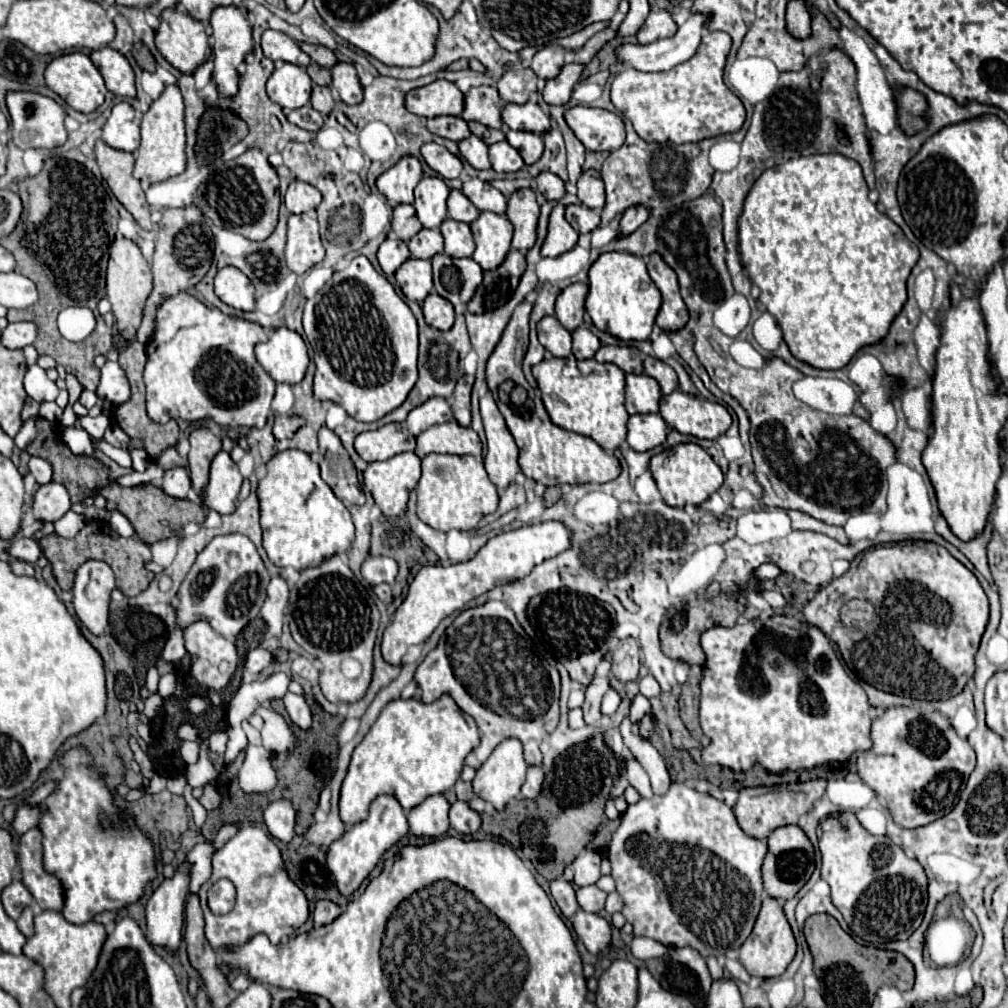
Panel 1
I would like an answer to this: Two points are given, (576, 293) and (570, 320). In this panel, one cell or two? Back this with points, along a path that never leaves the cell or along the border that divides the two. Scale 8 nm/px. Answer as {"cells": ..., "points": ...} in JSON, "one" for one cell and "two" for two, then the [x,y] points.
{"cells":"one","points":[[563,307]]}

